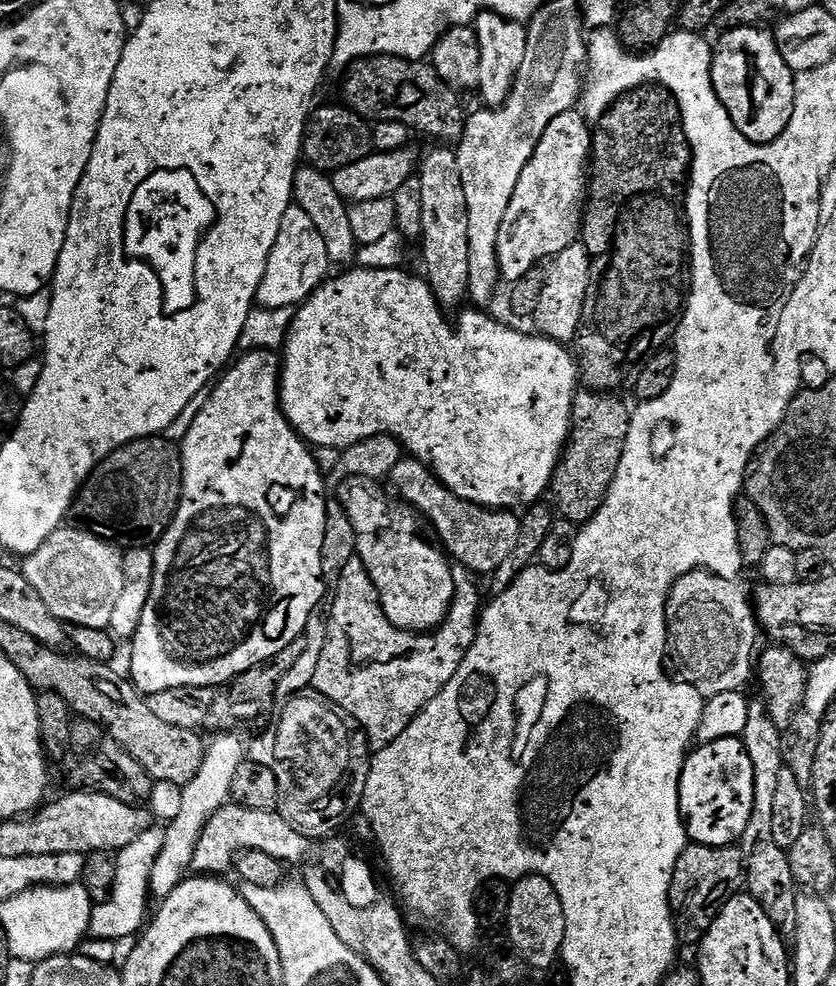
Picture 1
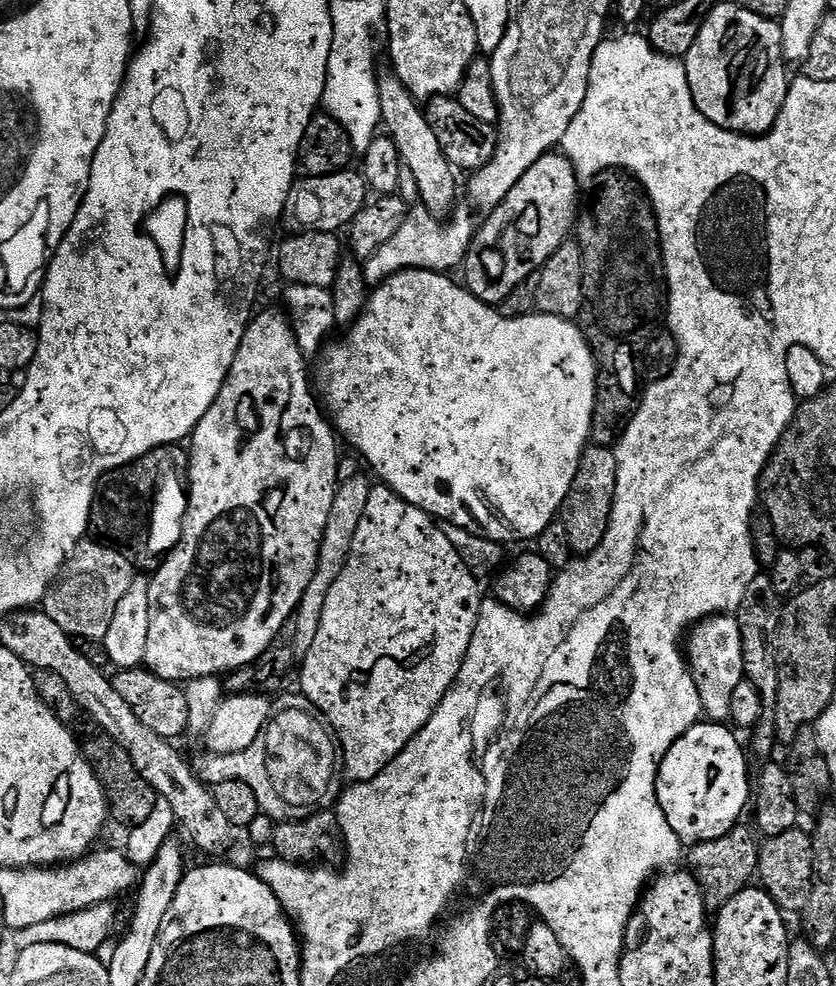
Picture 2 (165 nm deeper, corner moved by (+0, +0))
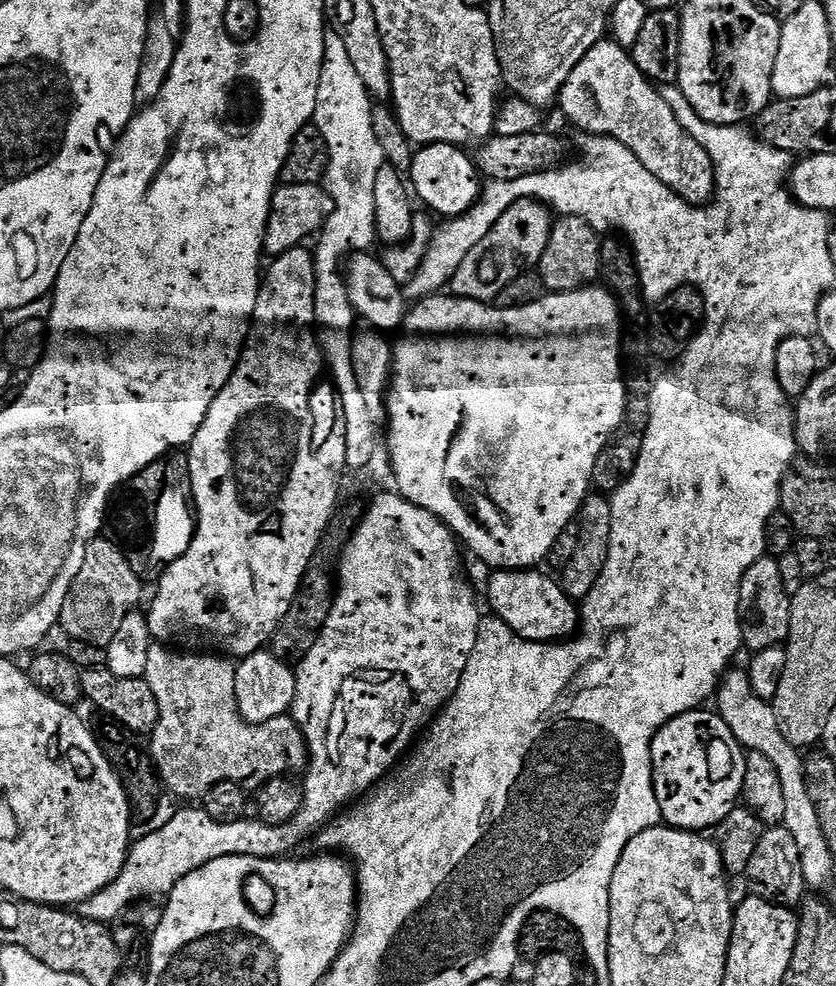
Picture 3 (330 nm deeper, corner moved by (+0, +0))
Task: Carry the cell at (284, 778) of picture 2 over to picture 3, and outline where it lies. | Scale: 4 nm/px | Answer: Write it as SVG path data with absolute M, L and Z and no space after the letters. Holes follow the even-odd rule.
M156 642L146 654L146 670L142 678L154 694L160 715L155 730L150 733L150 759L163 787L165 784L174 795L185 796L188 799L185 801L192 802L195 796L196 799L203 797L215 784L227 780L248 790L259 790L263 784L284 778L280 776L287 772L299 773L305 767L309 759L308 746L291 715L270 718L270 722L261 724L247 724L239 716L236 710L236 674L227 659L216 654L185 654Z

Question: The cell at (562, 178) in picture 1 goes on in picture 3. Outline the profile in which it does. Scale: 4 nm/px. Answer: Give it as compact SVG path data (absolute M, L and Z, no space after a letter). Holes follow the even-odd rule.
M520 200L510 206L510 210L506 210L498 222L494 222L490 234L486 234L486 238L482 238L482 242L478 242L478 246L474 246L466 258L462 258L462 266L458 266L450 285L451 295L462 300L495 301L502 286L514 282L514 278L539 265L553 223L553 213L536 200Z

